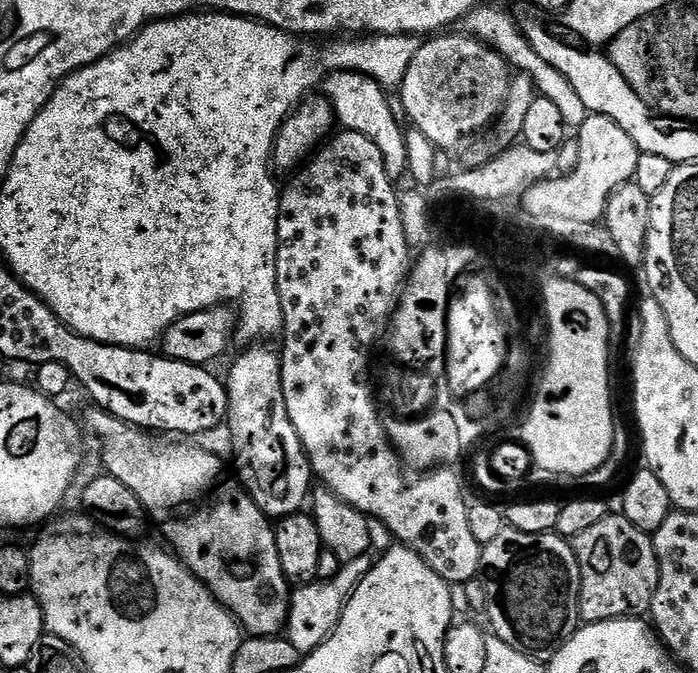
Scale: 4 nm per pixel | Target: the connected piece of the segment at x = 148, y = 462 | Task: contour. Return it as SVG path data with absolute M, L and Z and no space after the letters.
M89 407L83 423L92 427L100 439L103 471L118 478L122 486L130 486L138 494L138 502L147 510L151 523L160 527L168 539L167 547L178 557L188 571L194 573L210 590L222 607L236 617L248 636L279 636L288 627L290 611L290 581L284 577L282 562L278 562L276 529L273 521L264 515L248 493L235 479L224 480L224 464L212 452L199 448L196 442L171 444L171 439L149 434L145 429L114 418L101 408Z

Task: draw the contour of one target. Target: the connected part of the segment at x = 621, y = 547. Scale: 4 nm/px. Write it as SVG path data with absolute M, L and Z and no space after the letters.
M610 514L602 522L598 522L598 526L590 526L590 530L575 536L571 545L580 567L580 619L584 624L640 618L651 613L660 571L649 533L635 528L623 514Z

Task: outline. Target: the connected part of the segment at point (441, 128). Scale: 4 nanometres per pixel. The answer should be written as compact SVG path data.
M436 34L421 43L418 54L414 54L414 62L410 62L410 70L406 70L406 78L398 89L398 98L404 103L407 123L412 123L411 127L425 135L437 150L456 148L463 140L468 142L477 134L487 133L504 109L508 87L514 75L502 54L498 54L476 37L467 34L444 35L448 34Z

